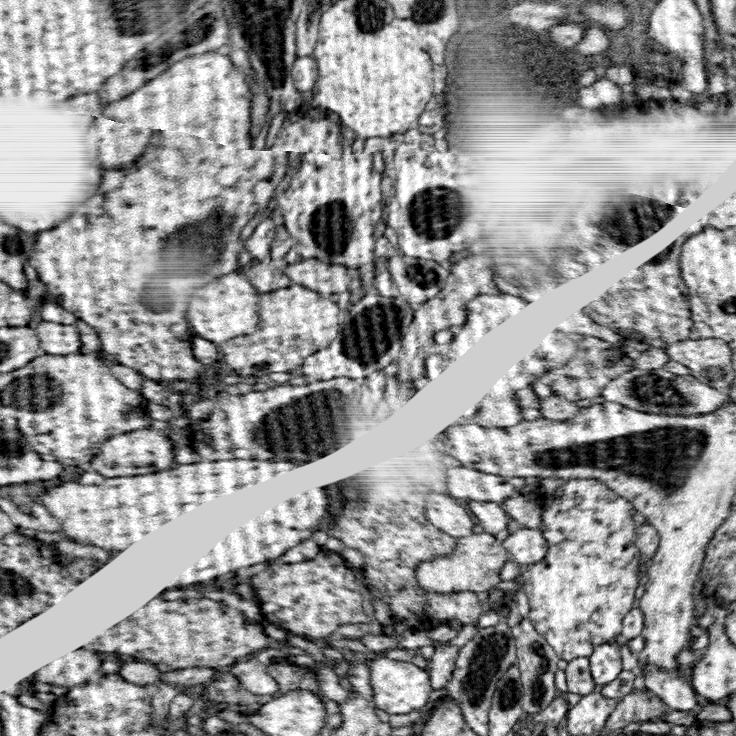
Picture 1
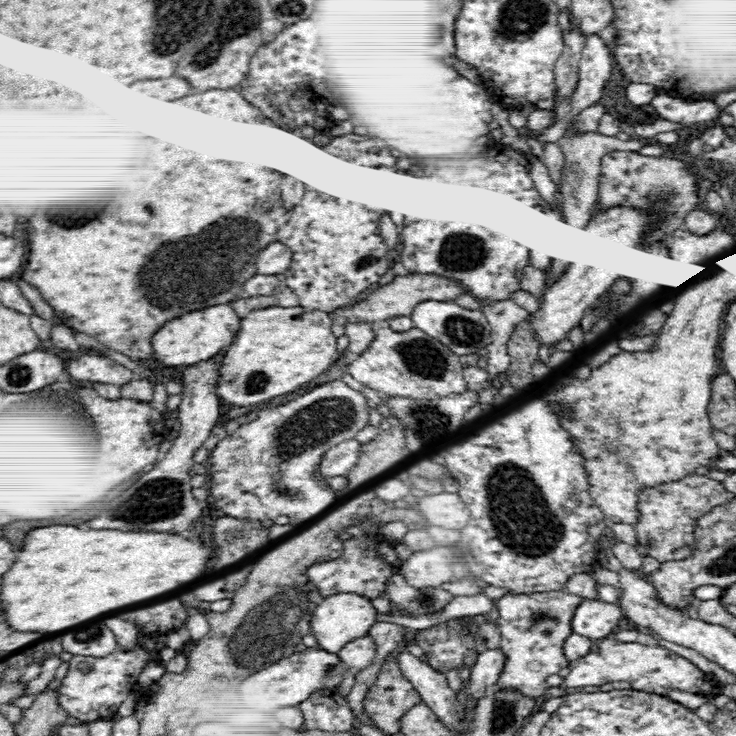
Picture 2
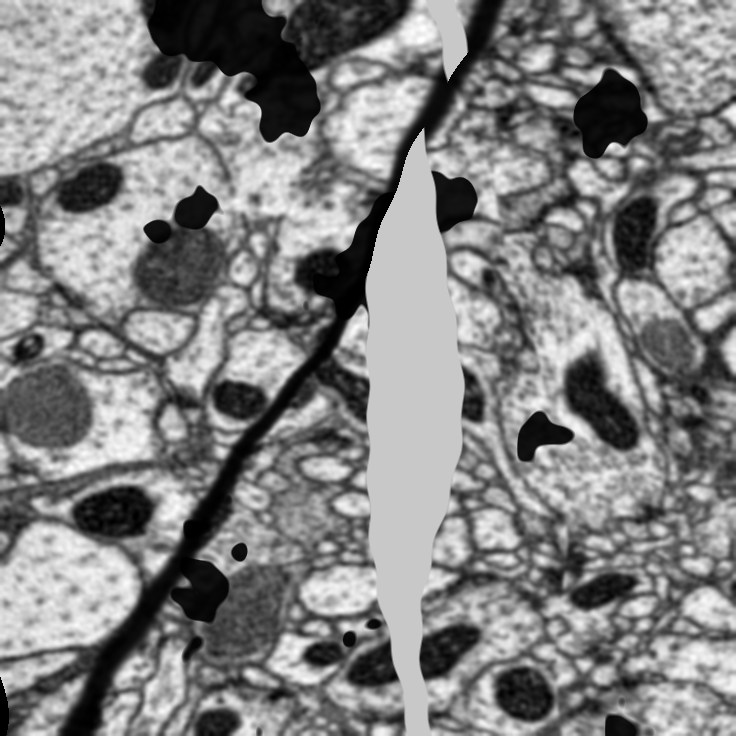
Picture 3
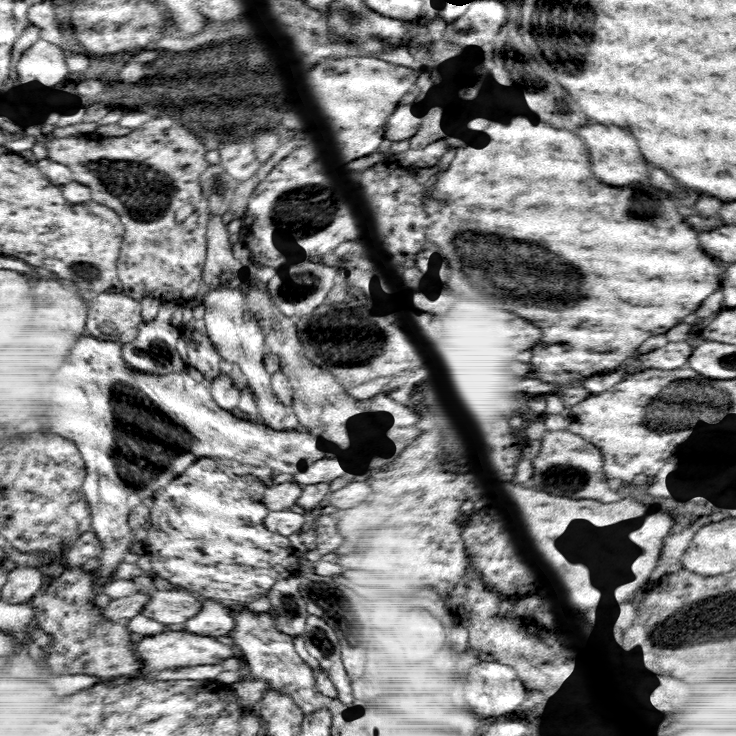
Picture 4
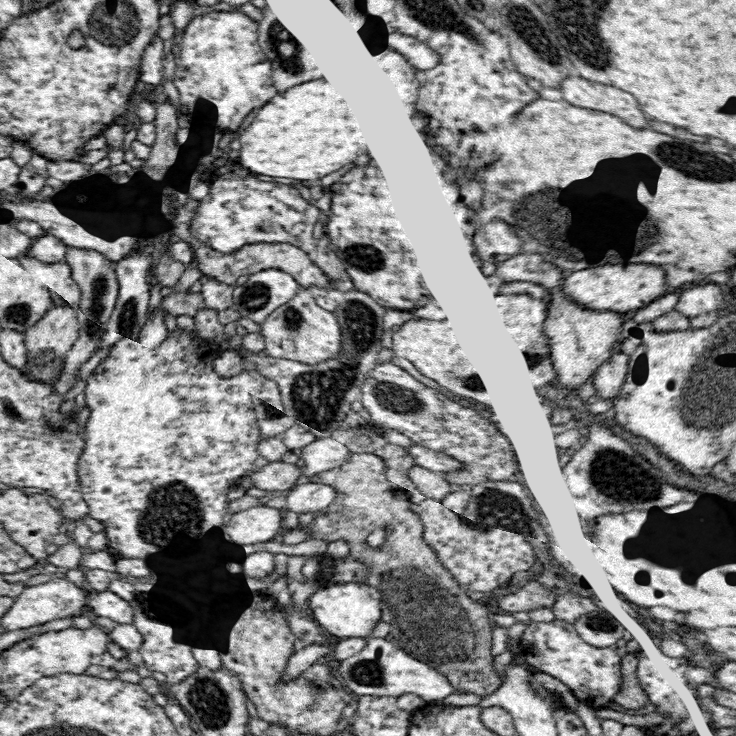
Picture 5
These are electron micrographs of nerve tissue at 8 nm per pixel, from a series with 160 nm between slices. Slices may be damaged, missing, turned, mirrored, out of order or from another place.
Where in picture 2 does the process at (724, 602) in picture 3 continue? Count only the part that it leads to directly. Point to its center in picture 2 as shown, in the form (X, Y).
(640, 602)

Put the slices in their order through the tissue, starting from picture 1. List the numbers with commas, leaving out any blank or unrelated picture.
1, 4, 2, 5, 3

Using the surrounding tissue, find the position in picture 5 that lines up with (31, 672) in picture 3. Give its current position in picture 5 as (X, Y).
(706, 634)

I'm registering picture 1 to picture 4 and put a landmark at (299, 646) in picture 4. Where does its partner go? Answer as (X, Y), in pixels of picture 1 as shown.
(528, 714)

